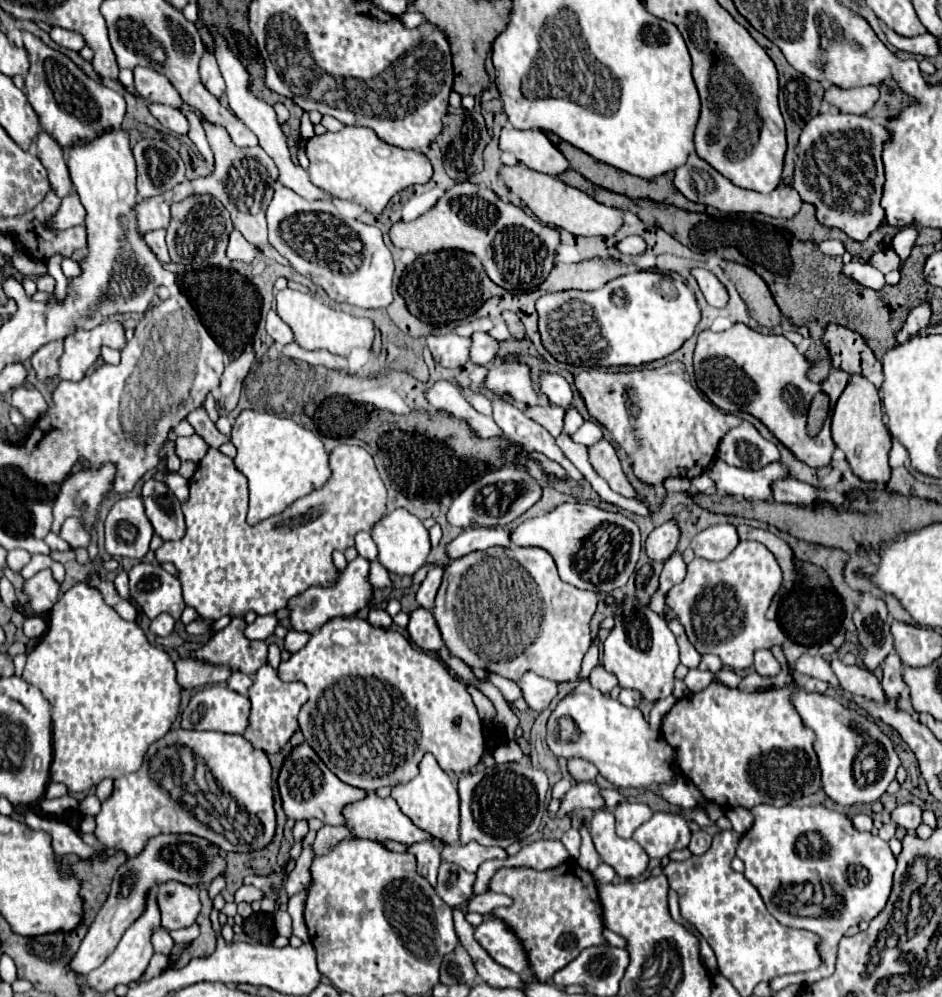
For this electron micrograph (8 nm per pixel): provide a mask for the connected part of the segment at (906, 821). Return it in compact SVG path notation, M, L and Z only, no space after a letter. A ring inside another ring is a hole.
M906 803L906 805L900 805L892 811L892 821L904 829L916 829L920 823L922 823L922 807L918 805L912 805L912 803Z

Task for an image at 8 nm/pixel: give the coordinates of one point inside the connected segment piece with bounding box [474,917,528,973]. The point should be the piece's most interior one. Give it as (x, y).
(500, 943)

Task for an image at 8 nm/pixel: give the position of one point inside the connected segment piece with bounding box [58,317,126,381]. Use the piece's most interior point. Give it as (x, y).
(81, 349)

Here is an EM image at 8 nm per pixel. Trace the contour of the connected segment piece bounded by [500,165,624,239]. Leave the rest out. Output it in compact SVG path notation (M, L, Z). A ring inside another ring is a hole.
M522 165L502 166L500 169L500 177L506 181L508 189L512 193L516 193L526 207L546 225L550 227L560 227L570 231L572 235L582 235L582 237L614 237L618 233L618 229L622 227L622 209L614 209L608 205L598 203L596 199L588 197L586 193L564 185L558 177L552 175L544 175L538 171L532 171Z

